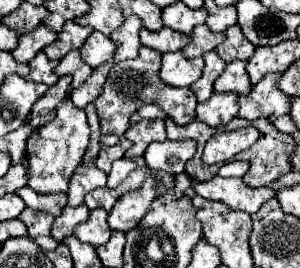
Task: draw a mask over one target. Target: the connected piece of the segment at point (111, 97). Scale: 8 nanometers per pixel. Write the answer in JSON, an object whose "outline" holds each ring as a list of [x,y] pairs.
{"outline":[[[141,46],[137,58],[113,64],[113,68],[109,70],[109,78],[103,86],[103,92],[95,100],[95,108],[97,108],[97,116],[99,116],[99,124],[101,124],[101,134],[123,136],[125,130],[129,128],[131,114],[137,112],[145,104],[159,106],[179,126],[185,126],[191,120],[195,120],[195,106],[197,106],[195,94],[189,88],[165,86],[159,78],[159,68],[161,68],[161,54],[157,50],[151,50],[145,46]]]}

